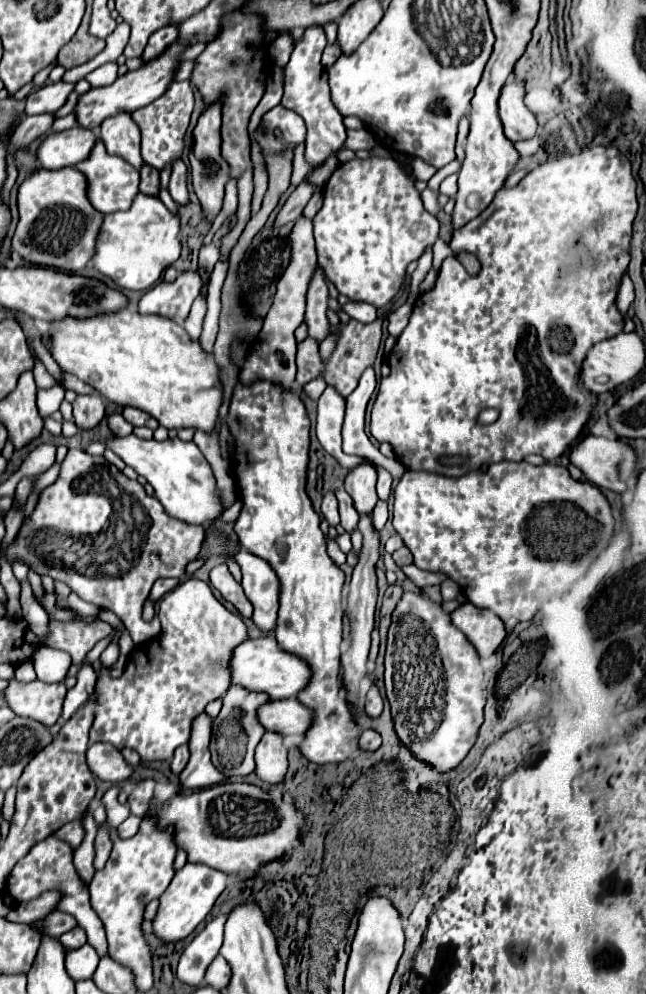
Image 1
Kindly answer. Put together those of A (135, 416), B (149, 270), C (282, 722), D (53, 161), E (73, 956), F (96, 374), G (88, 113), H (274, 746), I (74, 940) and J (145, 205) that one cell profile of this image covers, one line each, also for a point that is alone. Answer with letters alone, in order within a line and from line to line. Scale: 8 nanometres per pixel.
A
B J
C
D
E
F
G
H
I

